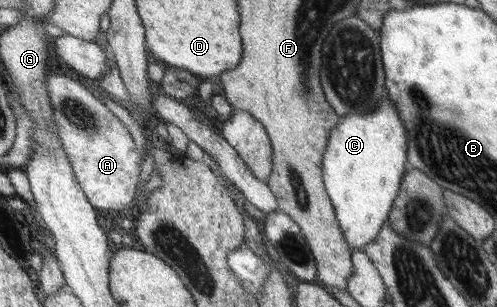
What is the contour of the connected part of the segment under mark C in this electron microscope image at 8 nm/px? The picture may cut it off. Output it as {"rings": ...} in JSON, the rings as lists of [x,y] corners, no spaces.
{"rings":[[[389,96],[372,114],[347,114],[340,118],[323,157],[323,183],[349,250],[365,251],[367,244],[379,236],[390,219],[407,167],[407,131]]]}

